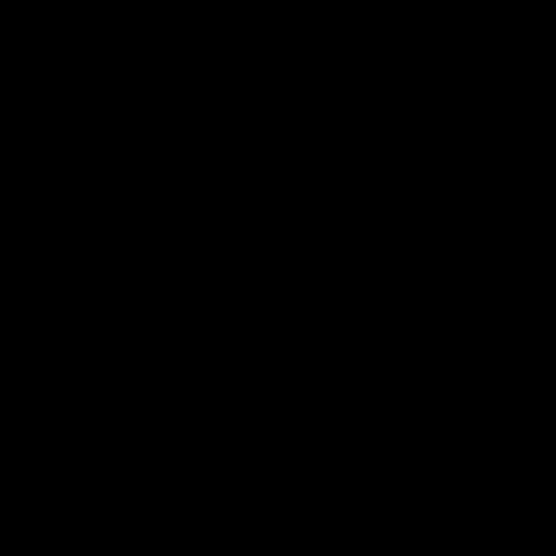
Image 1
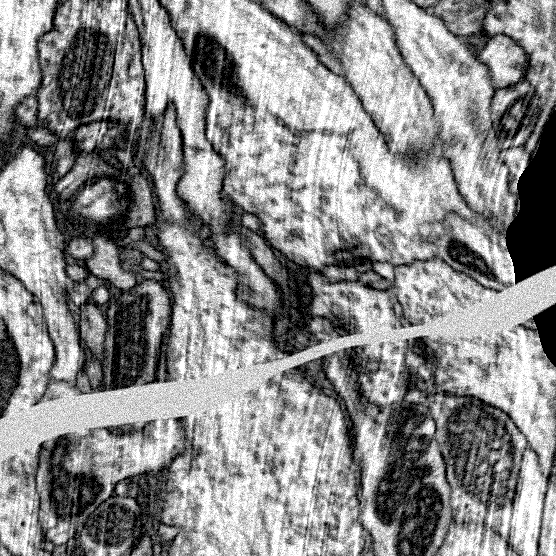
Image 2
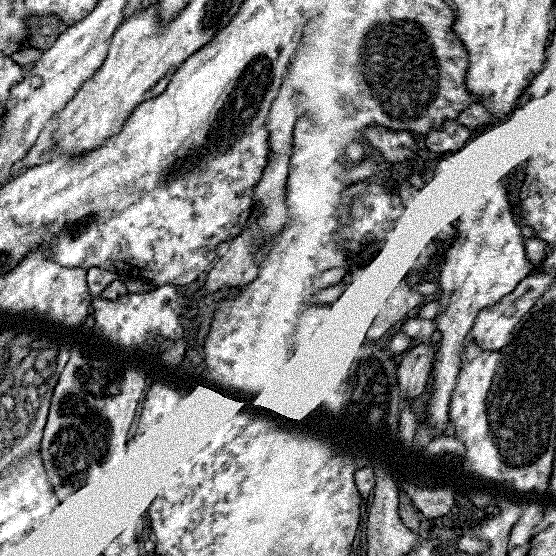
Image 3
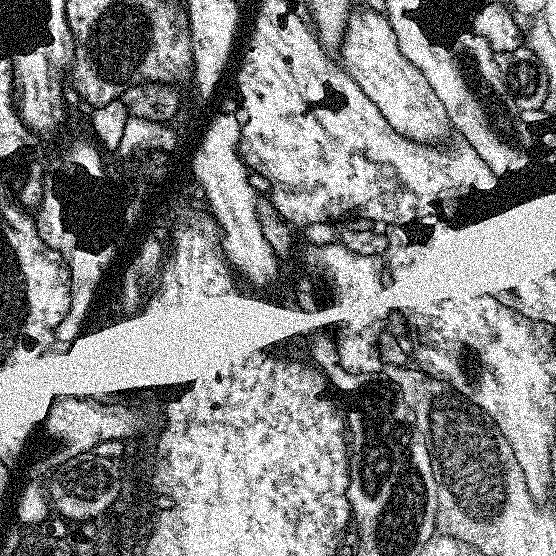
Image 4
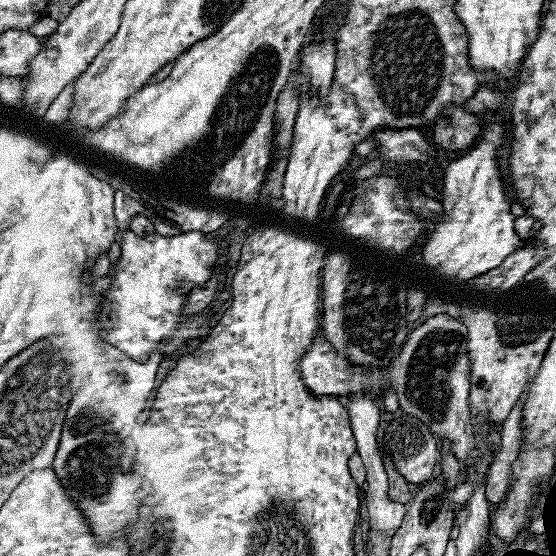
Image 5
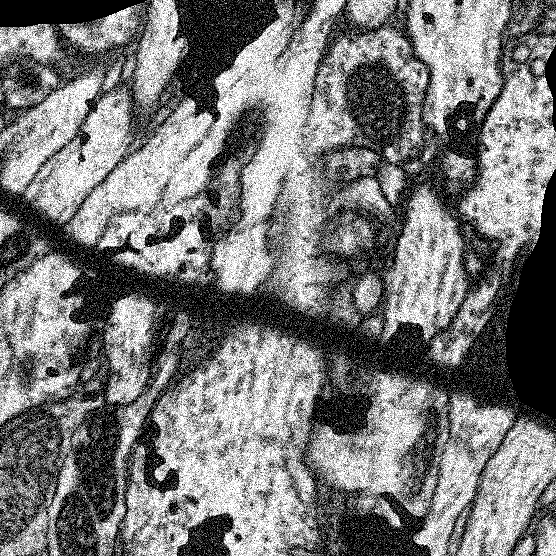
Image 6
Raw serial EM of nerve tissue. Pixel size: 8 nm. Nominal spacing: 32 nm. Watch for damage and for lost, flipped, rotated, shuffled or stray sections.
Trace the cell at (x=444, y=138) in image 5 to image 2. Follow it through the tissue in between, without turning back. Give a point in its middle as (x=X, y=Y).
(x=45, y=139)

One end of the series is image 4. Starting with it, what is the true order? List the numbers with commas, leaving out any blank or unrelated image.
4, 6, 2, 3, 5

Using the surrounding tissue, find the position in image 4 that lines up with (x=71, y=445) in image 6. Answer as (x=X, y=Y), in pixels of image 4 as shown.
(x=416, y=419)

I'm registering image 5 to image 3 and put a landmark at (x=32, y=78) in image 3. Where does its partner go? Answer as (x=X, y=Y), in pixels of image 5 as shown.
(x=47, y=49)

